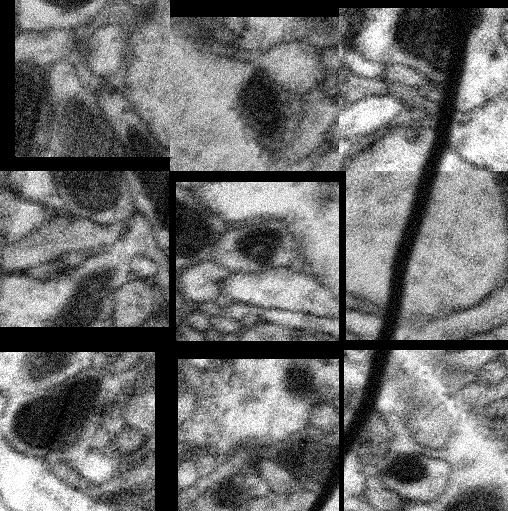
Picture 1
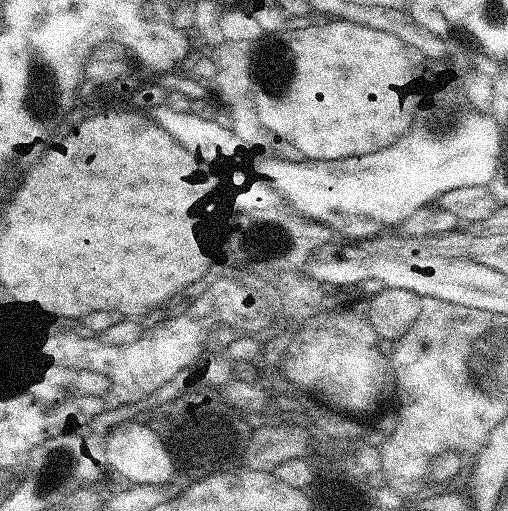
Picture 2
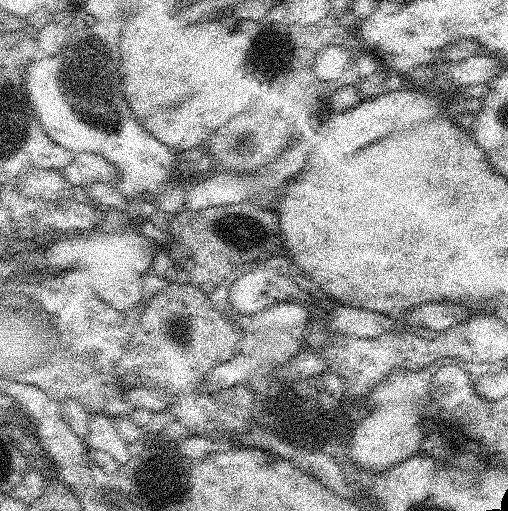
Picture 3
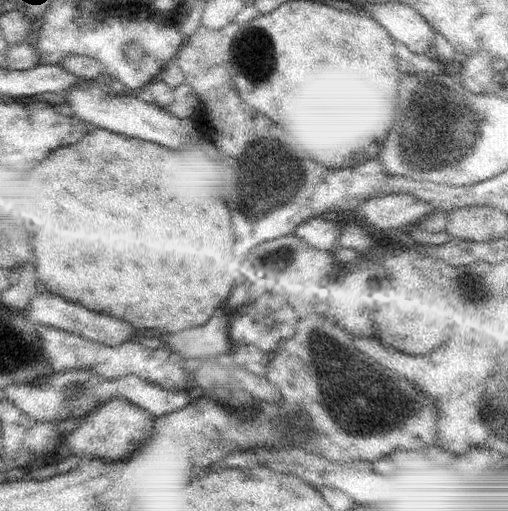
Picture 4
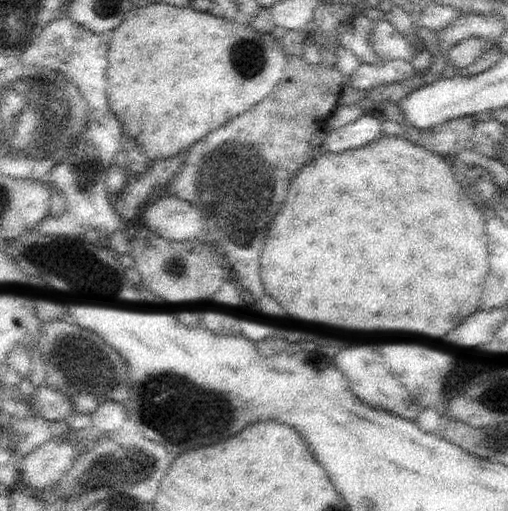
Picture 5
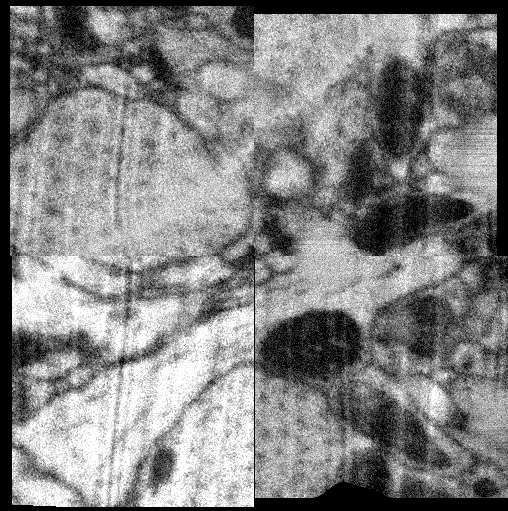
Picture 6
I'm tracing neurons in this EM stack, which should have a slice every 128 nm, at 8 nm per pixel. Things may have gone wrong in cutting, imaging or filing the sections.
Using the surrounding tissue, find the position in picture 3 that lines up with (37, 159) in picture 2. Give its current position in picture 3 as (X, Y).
(497, 166)

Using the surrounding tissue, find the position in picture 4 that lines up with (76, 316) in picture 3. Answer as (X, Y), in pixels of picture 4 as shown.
(460, 371)

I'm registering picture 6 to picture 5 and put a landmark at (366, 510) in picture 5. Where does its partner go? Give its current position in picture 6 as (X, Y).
(129, 468)

